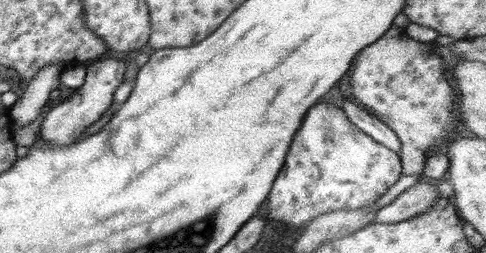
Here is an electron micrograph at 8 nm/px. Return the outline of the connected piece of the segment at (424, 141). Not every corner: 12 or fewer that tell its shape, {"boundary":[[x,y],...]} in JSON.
{"boundary":[[392,26],[359,51],[351,90],[422,175],[459,112],[435,42]]}

